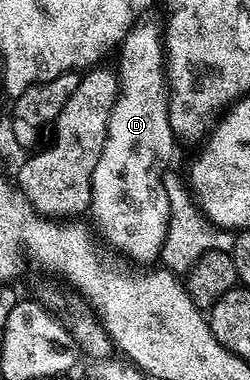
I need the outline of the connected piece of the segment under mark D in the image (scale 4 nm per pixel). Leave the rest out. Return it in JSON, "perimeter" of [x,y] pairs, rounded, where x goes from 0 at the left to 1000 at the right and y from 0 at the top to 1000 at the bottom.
{"perimeter":[[[540,63],[520,87],[492,103],[468,132],[472,171],[472,255],[440,292],[424,334],[416,387],[400,397],[400,418],[368,450],[360,484],[356,568],[376,568],[376,592],[392,613],[456,655],[476,655],[504,676],[536,687],[636,684],[648,642],[680,595],[680,537],[672,503],[648,455],[648,424],[680,413],[704,384],[704,363],[672,313],[672,226],[656,184],[656,113],[640,100],[640,76],[616,66]]]}

